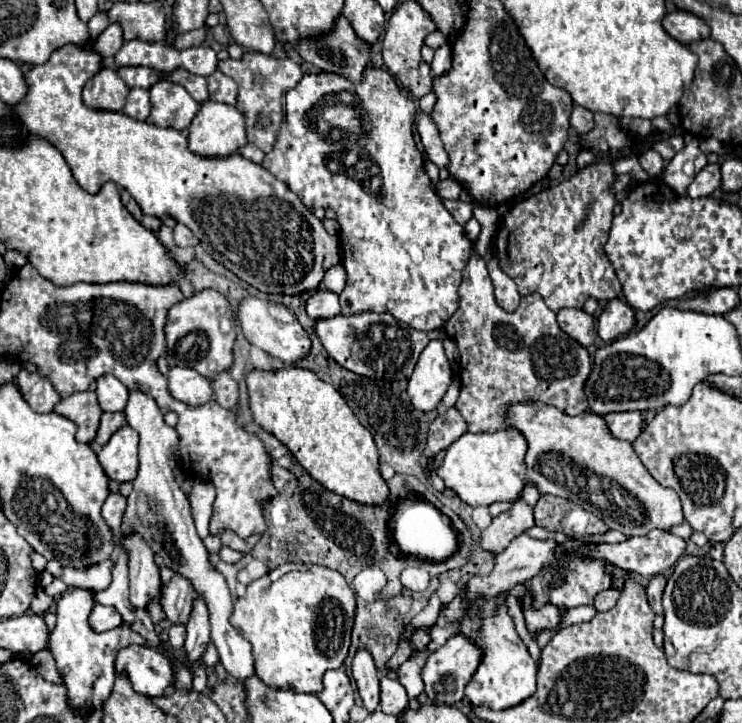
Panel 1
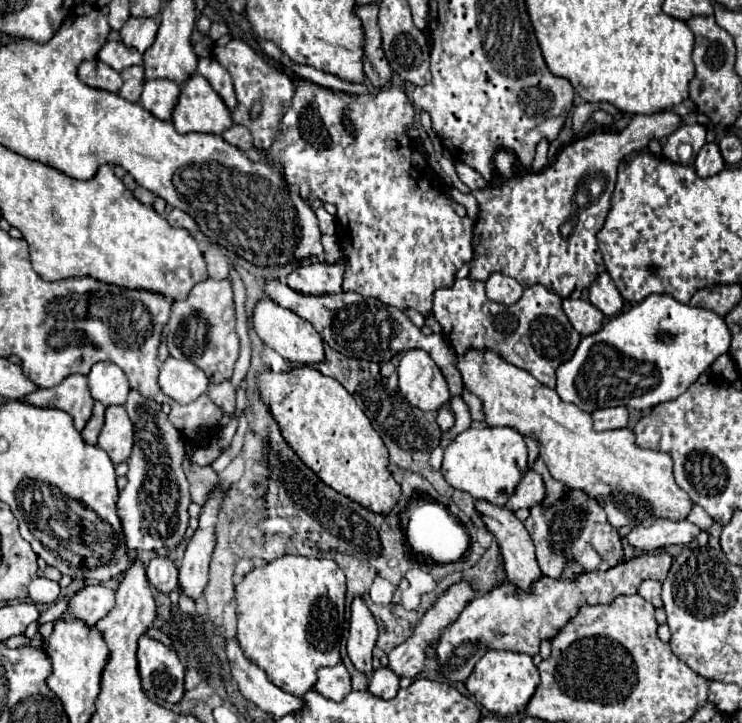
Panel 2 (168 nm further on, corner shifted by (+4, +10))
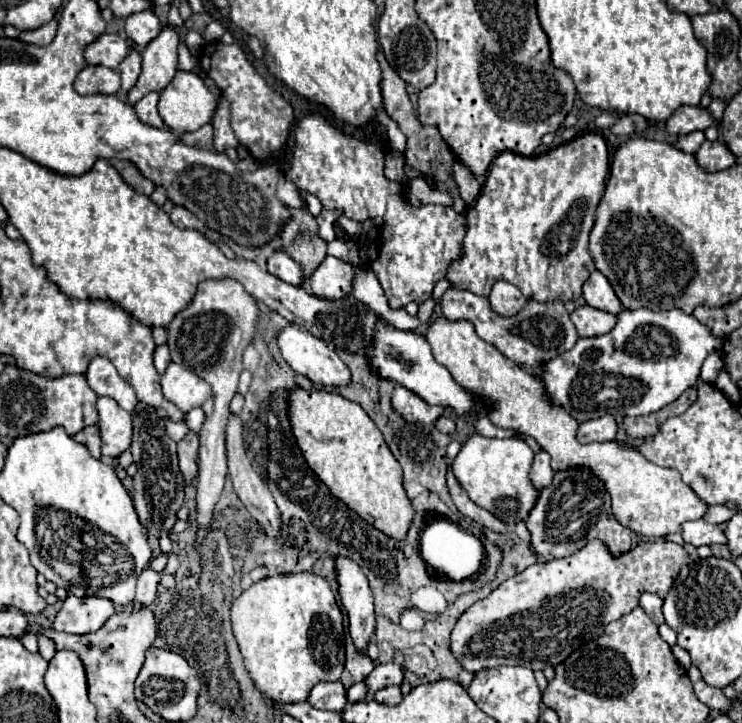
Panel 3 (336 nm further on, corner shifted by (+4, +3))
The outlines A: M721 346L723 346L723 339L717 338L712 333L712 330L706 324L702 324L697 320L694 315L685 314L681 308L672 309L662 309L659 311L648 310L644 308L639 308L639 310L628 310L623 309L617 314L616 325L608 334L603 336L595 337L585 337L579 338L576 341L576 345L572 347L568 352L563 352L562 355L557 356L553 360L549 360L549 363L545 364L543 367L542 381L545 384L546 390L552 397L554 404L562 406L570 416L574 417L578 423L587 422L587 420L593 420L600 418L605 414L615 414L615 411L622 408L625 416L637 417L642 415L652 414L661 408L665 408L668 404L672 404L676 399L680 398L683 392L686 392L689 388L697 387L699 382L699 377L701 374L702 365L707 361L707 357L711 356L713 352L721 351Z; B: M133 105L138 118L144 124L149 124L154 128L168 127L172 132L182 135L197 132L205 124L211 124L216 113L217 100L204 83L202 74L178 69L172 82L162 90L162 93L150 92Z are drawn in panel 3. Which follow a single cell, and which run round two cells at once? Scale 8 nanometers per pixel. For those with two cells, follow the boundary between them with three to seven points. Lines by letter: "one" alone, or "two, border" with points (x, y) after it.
A: one
B: two, border (160, 93), (157, 101), (157, 112), (165, 126)

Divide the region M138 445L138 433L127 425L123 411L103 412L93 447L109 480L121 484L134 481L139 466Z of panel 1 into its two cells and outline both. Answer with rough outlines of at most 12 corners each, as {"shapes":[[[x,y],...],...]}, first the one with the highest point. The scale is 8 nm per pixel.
{"shapes":[[[103,412],[94,449],[127,424],[125,413]],[[129,425],[96,449],[109,480],[133,482],[139,436]]]}

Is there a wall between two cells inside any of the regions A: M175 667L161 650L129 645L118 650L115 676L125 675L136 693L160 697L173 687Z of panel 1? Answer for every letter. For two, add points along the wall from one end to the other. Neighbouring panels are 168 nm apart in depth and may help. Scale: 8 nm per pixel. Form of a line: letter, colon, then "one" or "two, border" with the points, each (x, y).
A: one

